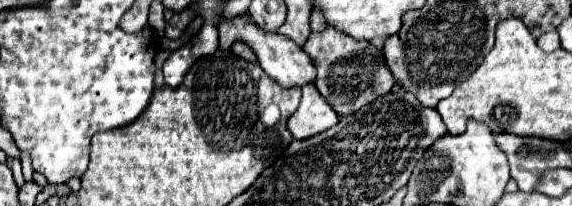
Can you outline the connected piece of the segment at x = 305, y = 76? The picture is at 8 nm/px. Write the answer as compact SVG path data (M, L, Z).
M241 17L223 19L219 23L219 49L227 51L237 39L243 39L247 45L251 45L251 49L255 51L255 55L259 59L261 69L267 71L267 75L273 77L281 87L303 87L303 85L315 83L315 77L317 77L315 65L309 61L309 55L299 45L295 45L291 39L287 39L279 33L265 33L263 29L247 23Z

